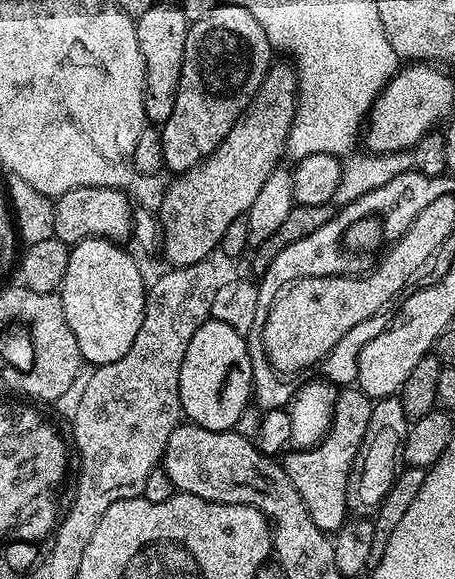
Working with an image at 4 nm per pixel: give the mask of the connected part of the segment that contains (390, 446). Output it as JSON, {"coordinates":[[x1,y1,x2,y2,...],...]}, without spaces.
{"coordinates":[[400,398,378,399,371,409,371,422,367,424,367,433,363,433,363,445,353,462,351,477,347,481,347,505,357,517,376,516,383,497,391,489,399,474,399,456,405,434,409,432,410,420,403,413]]}

